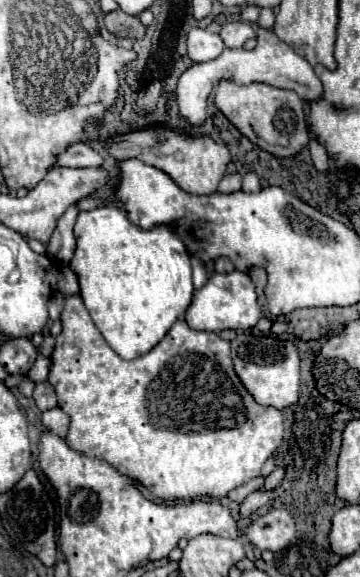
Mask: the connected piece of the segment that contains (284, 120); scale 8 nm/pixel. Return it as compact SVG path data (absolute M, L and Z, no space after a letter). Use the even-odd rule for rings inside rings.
M222 80L216 90L214 98L216 106L222 110L222 114L254 144L258 144L262 150L280 156L290 158L298 154L310 140L308 124L306 124L306 102L290 90L280 90L268 84L248 84L238 86L232 82Z

